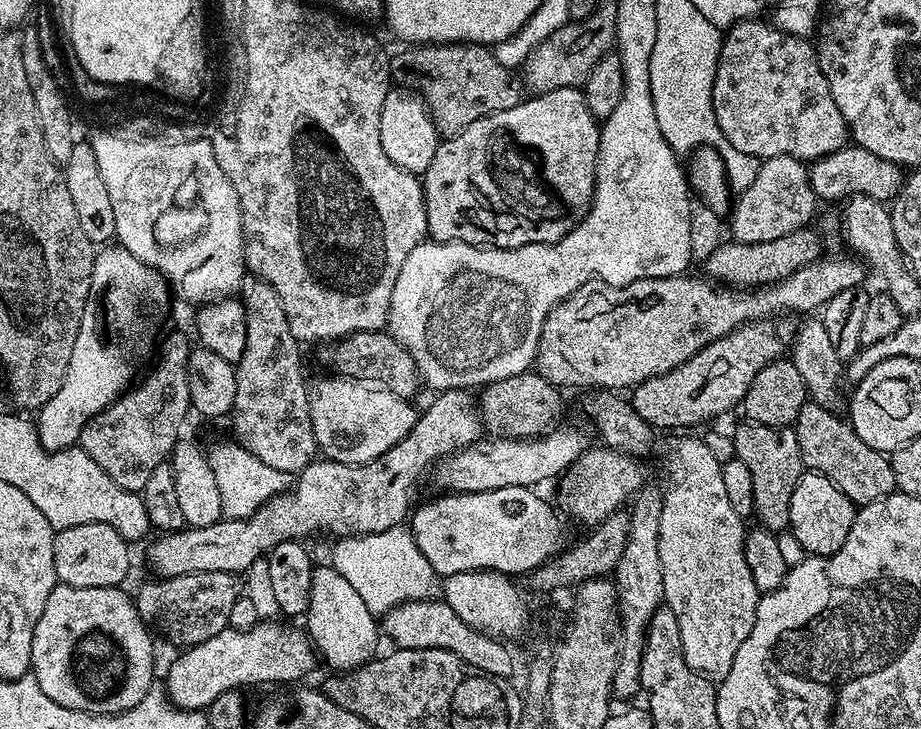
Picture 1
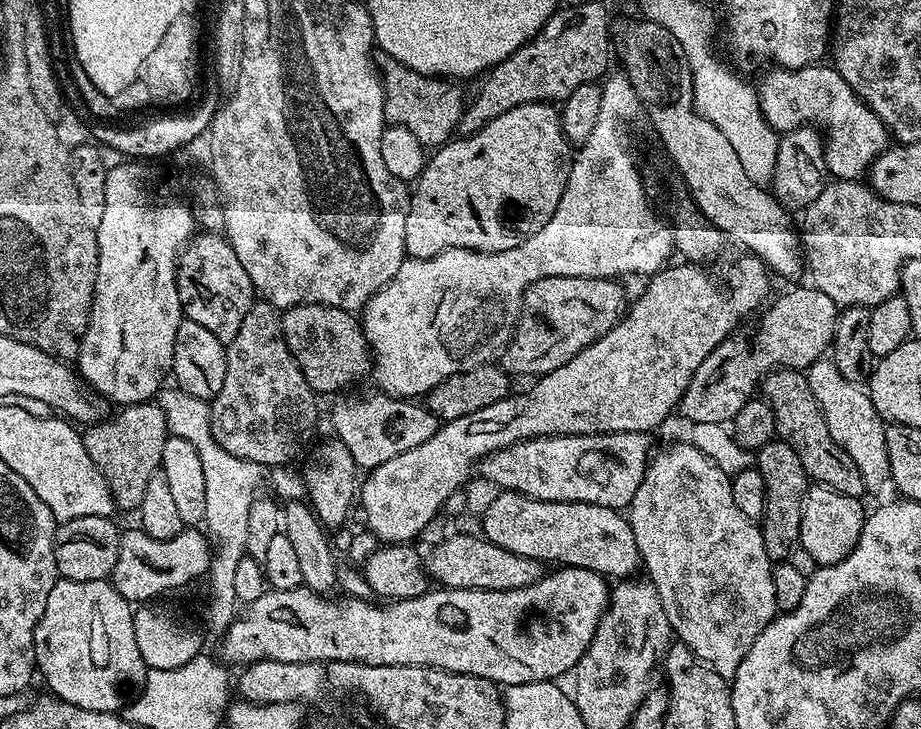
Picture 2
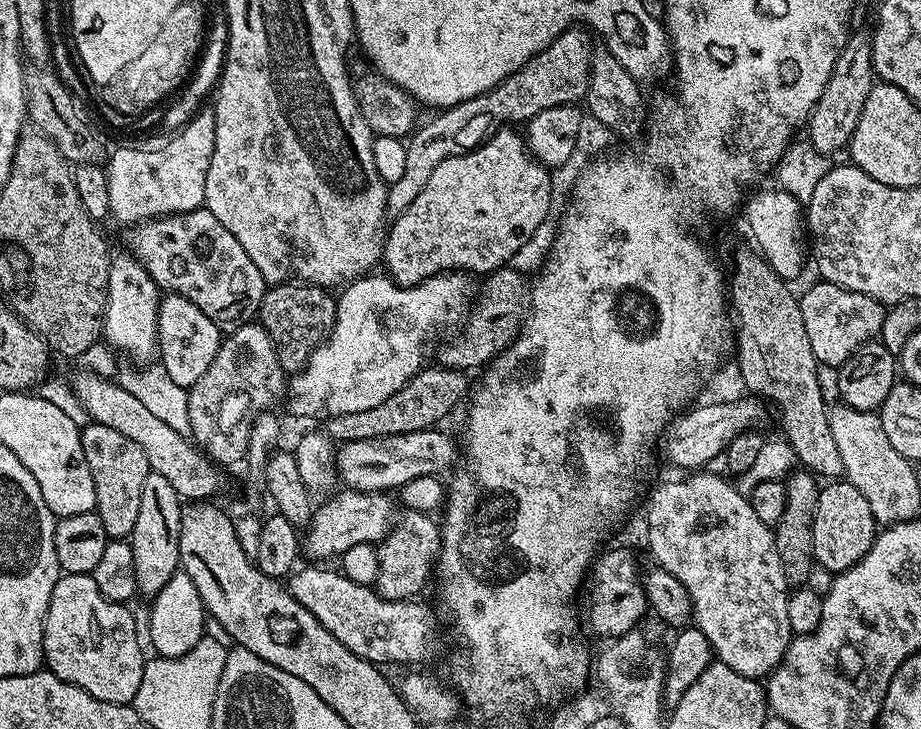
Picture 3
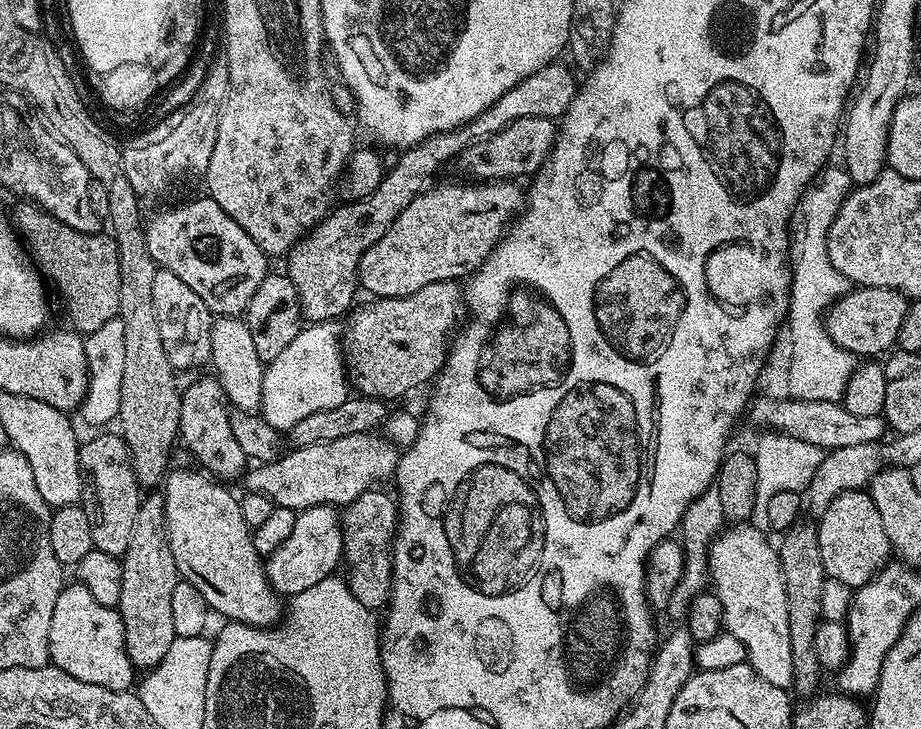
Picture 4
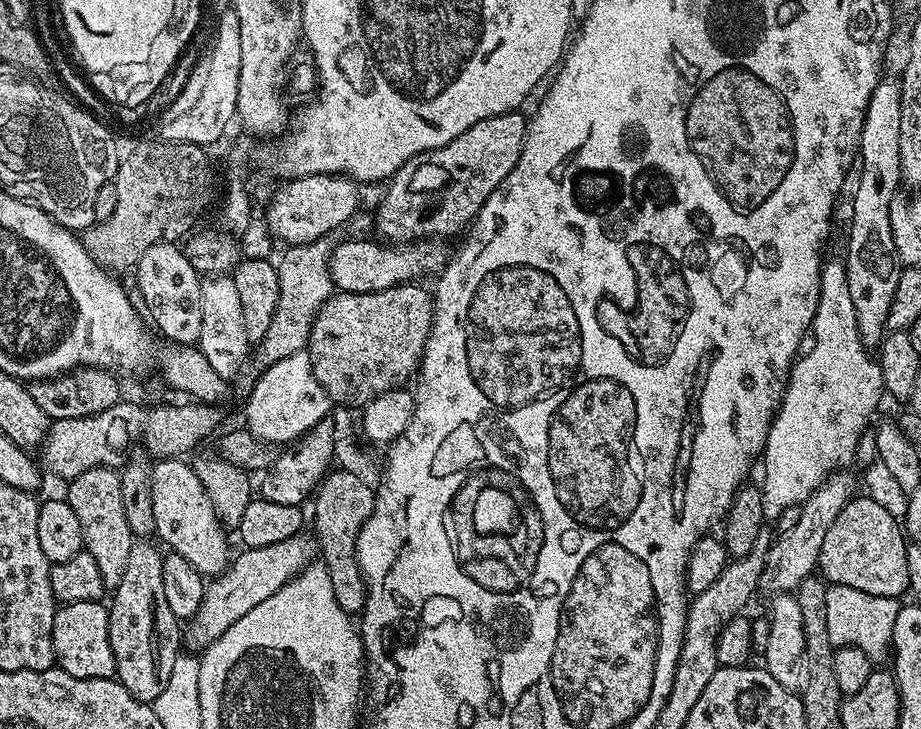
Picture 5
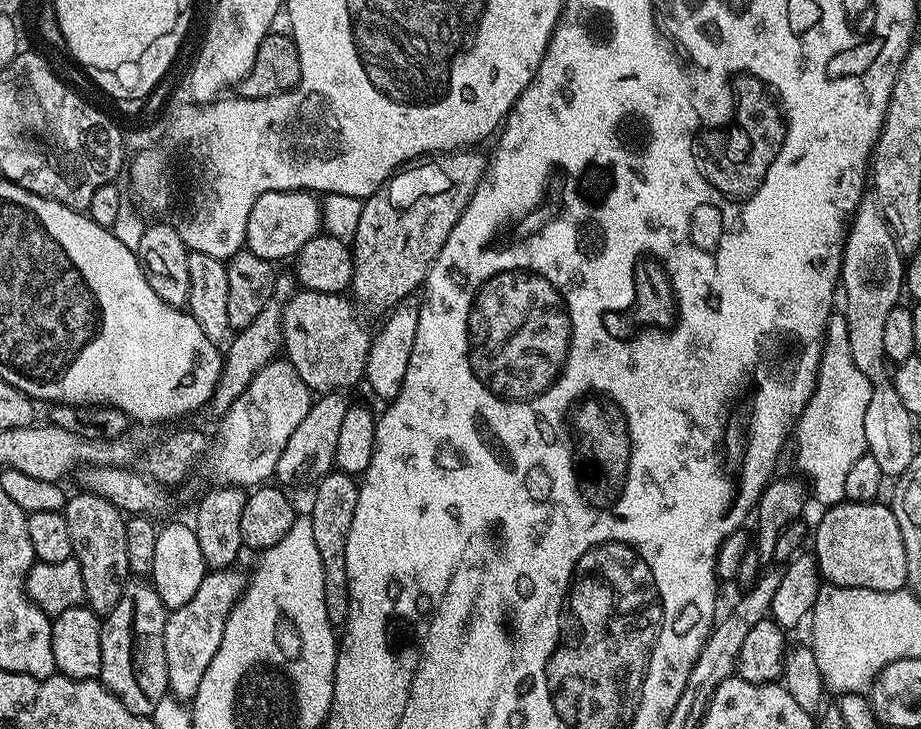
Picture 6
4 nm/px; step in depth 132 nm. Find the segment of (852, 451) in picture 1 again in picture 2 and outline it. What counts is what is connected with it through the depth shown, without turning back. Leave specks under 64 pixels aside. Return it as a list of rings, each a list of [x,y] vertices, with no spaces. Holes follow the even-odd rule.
[[[787,366],[777,367],[763,377],[762,392],[763,388],[762,396],[773,410],[779,439],[787,440],[794,454],[798,454],[808,477],[815,483],[825,484],[830,490],[838,490],[838,494],[863,497],[866,491],[862,474],[846,450],[830,436],[823,412],[810,390],[805,373]]]

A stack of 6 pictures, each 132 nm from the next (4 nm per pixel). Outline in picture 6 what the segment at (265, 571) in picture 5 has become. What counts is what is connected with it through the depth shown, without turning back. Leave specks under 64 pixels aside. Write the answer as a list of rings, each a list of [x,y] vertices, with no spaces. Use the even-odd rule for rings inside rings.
[[[233,566],[205,572],[202,586],[198,586],[198,594],[194,594],[186,606],[169,611],[164,631],[168,690],[178,700],[190,702],[196,697],[198,686],[206,675],[206,666],[210,666],[214,654],[218,654],[218,646],[222,646],[226,622],[249,582],[249,577],[245,573],[243,576],[238,569]]]

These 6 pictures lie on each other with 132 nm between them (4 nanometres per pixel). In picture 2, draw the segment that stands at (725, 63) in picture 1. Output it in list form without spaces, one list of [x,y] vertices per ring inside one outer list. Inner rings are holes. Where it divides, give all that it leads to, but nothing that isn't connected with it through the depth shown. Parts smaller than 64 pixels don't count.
[[[817,62],[808,64],[805,68],[776,66],[768,70],[772,72],[766,73],[761,78],[760,84],[758,83],[760,112],[764,115],[766,122],[780,134],[795,128],[816,126],[819,125],[819,120],[825,120],[828,123],[828,132],[826,131],[824,142],[824,161],[829,173],[836,180],[859,181],[871,168],[876,158],[889,147],[890,133],[888,127],[878,118],[878,114],[874,114],[872,107],[857,96],[856,91],[842,78],[842,74],[838,74],[835,66],[823,68],[824,66],[823,63]]]

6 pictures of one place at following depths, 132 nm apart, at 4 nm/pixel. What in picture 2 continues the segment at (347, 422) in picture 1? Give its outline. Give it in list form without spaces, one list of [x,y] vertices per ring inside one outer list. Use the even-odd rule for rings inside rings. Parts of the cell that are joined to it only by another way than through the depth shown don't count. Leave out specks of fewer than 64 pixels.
[[[375,395],[365,400],[344,400],[332,412],[335,439],[350,450],[360,470],[377,468],[382,466],[382,462],[390,462],[390,458],[398,458],[398,454],[414,446],[422,446],[422,442],[433,436],[438,427],[436,415],[428,411],[423,403],[399,396]]]

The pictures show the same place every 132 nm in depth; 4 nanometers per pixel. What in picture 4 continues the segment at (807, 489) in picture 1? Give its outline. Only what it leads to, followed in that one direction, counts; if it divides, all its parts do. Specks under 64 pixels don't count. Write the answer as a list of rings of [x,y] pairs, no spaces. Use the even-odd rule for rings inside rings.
[[[864,490],[838,494],[838,498],[834,498],[834,502],[830,502],[830,506],[826,506],[826,510],[818,517],[816,533],[818,534],[818,550],[822,550],[825,577],[842,582],[847,588],[853,590],[869,584],[881,568],[889,563],[893,555],[891,542],[886,536],[885,527],[882,526],[881,515],[878,514],[878,509],[874,506],[869,493]]]

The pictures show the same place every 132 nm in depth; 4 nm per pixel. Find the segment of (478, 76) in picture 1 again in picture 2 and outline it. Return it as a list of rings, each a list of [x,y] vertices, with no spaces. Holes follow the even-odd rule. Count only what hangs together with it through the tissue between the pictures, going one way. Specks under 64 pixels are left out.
[[[381,51],[375,53],[374,63],[384,86],[384,118],[389,125],[410,130],[426,150],[435,150],[453,139],[452,131],[461,127],[466,107],[464,92],[456,85],[459,83],[422,74]]]

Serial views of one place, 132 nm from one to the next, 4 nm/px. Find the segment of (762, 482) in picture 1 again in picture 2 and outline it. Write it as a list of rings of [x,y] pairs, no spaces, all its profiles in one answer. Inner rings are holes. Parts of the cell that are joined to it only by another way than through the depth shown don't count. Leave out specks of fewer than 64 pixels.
[[[772,439],[755,453],[754,466],[766,482],[766,510],[758,527],[766,554],[774,562],[787,561],[793,548],[797,547],[802,526],[802,506],[804,496],[810,487],[810,478],[802,466],[798,454],[788,445],[787,440]]]

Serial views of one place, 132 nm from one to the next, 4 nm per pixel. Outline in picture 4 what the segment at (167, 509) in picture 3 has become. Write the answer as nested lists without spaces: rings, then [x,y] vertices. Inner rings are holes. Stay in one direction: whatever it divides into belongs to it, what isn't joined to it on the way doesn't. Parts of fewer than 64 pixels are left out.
[[[149,491],[141,499],[138,518],[134,518],[134,530],[130,533],[130,546],[126,546],[122,563],[122,598],[118,611],[124,627],[126,654],[133,669],[147,670],[166,658],[170,642],[177,637],[170,598],[174,595],[178,573],[166,530],[166,506],[159,491]]]

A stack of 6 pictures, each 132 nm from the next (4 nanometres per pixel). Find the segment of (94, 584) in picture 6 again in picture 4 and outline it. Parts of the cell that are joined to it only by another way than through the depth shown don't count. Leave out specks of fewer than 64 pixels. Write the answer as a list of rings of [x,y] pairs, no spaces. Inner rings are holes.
[[[110,430],[101,431],[101,436],[92,436],[88,441],[83,441],[83,443],[80,444],[80,453],[78,454],[78,462],[80,463],[80,479],[82,481],[80,486],[80,495],[82,497],[82,507],[86,514],[86,518],[90,518],[90,538],[92,539],[93,548],[102,550],[106,554],[114,554],[115,556],[123,557],[126,546],[130,546],[130,533],[134,530],[134,518],[138,518],[138,506],[142,499],[142,489],[138,482],[138,478],[134,474],[132,459],[128,453],[128,447],[126,446],[123,436],[117,434],[115,431],[112,431],[113,433],[106,431]]]

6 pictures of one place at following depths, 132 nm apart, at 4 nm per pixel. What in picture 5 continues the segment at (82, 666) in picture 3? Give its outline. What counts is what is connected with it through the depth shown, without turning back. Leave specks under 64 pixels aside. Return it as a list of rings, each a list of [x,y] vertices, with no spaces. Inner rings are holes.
[[[99,600],[60,604],[54,614],[52,631],[56,664],[74,678],[113,679],[116,675],[114,650],[110,650],[108,608]]]

